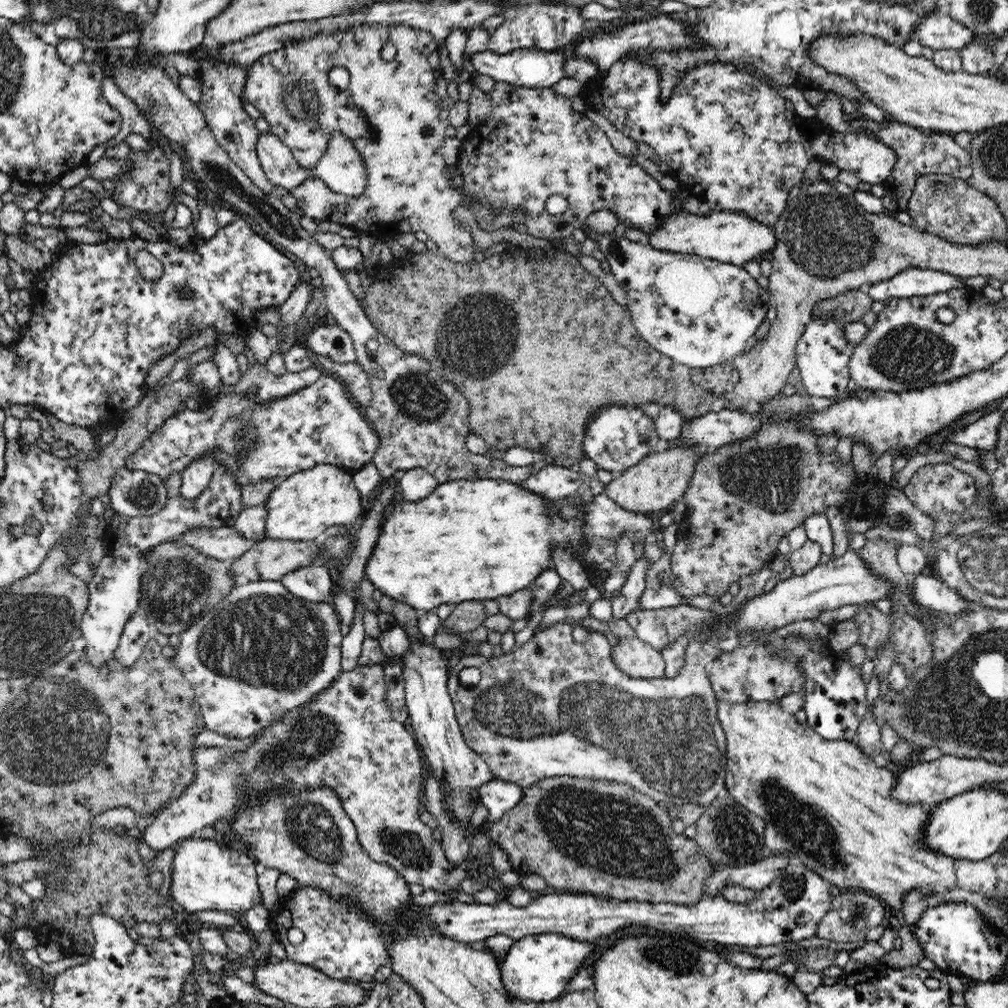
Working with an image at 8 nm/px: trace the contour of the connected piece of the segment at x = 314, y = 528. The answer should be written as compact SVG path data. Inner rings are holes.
M320 464L278 480L264 502L267 510L265 534L272 540L320 540L328 527L357 526L364 516L363 499L353 481L353 472L346 472L333 464Z

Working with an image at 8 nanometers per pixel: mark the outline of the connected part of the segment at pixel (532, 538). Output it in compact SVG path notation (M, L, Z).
M480 479L480 480L449 480L448 482L439 484L424 500L420 502L394 502L390 514L386 516L386 522L382 522L382 532L380 538L374 546L374 552L368 560L365 568L365 576L372 582L376 589L380 590L381 594L387 594L400 602L406 602L419 613L427 612L440 606L440 604L460 604L467 600L486 600L497 599L499 596L506 596L526 588L533 580L544 571L552 570L553 564L551 561L552 542L558 546L564 547L572 559L579 561L579 554L577 552L583 545L583 502L579 494L574 494L564 498L564 500L545 500L543 496L538 496L533 492L526 492L527 488L521 485L514 484L508 480L502 479Z

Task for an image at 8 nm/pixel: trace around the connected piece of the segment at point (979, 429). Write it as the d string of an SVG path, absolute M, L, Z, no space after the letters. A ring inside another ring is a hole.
M1006 411L990 412L982 415L964 429L948 436L948 440L954 444L967 446L973 449L991 451L996 446L998 427L1002 424L1002 414Z

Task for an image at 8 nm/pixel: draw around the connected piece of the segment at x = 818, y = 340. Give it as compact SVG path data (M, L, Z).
M811 316L804 335L797 346L797 362L795 363L803 381L803 390L812 396L838 398L848 395L853 390L848 363L855 344L846 343L844 328L846 325L836 323L833 318Z

